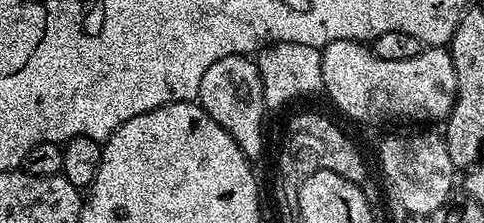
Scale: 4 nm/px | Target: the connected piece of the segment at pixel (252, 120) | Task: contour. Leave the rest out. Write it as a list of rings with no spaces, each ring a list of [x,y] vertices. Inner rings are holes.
[[[234,54],[225,56],[225,60],[217,60],[209,64],[209,72],[201,76],[199,85],[199,97],[197,99],[200,106],[245,152],[245,156],[252,160],[258,160],[263,154],[263,89],[259,79],[259,67],[250,57]]]

